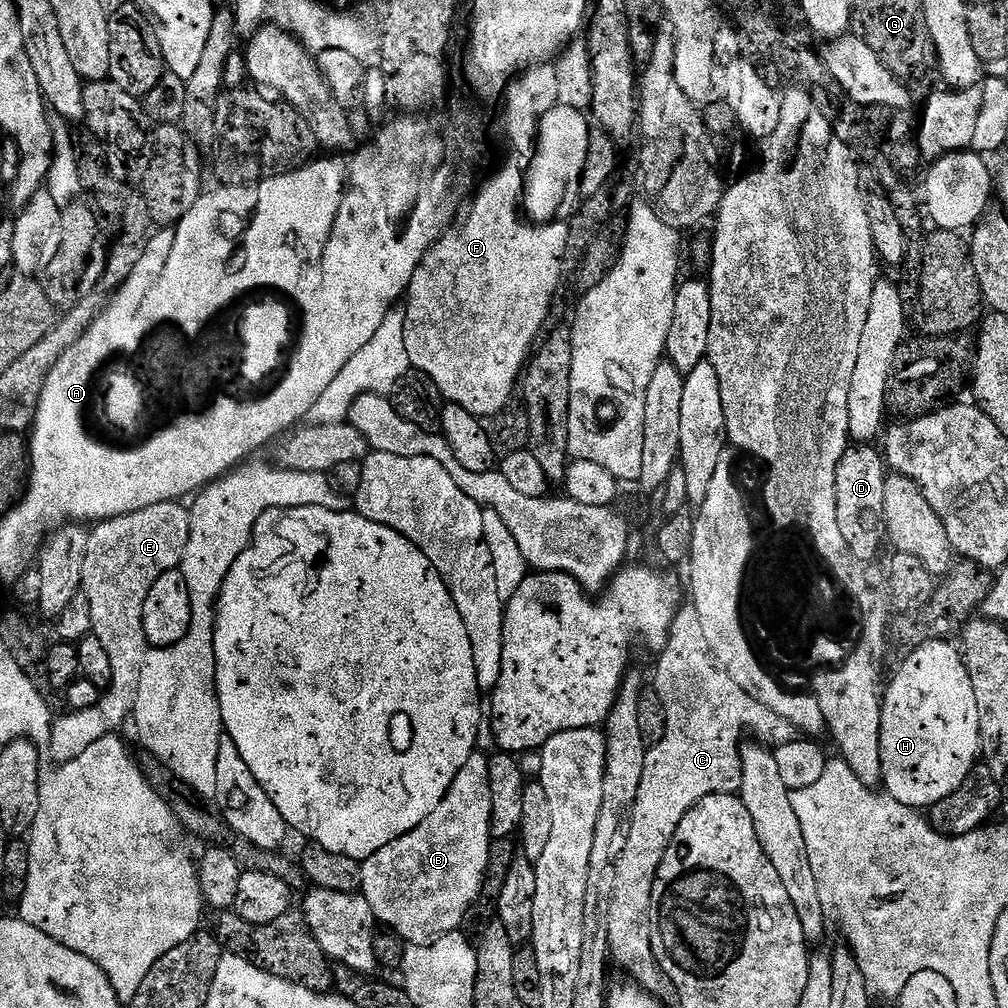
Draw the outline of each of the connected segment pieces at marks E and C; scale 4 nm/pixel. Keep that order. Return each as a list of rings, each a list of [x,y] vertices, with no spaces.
[[[167,500],[146,510],[115,516],[101,520],[88,533],[86,562],[82,562],[82,590],[90,601],[90,618],[92,619],[91,635],[97,636],[110,653],[110,686],[103,689],[101,698],[93,708],[88,710],[69,711],[68,716],[57,715],[52,722],[52,733],[46,745],[46,752],[56,759],[57,765],[74,762],[78,754],[90,750],[94,742],[104,736],[113,735],[136,711],[138,702],[138,682],[142,682],[142,662],[150,647],[146,630],[142,626],[142,609],[146,607],[146,598],[154,582],[162,574],[179,569],[186,554],[186,542],[190,538],[190,511],[183,503]]]
[[[690,602],[676,611],[668,641],[659,652],[657,660],[660,661],[656,664],[654,687],[662,698],[662,706],[666,706],[666,734],[662,734],[662,742],[651,745],[645,754],[642,784],[638,789],[637,801],[634,802],[630,839],[617,862],[617,878],[610,907],[609,950],[611,959],[620,963],[632,975],[629,977],[635,983],[657,1000],[667,1002],[675,1001],[678,993],[662,966],[658,966],[658,958],[654,958],[654,946],[650,938],[650,910],[658,866],[662,866],[662,858],[682,818],[686,818],[689,810],[698,806],[702,798],[714,794],[739,793],[743,772],[740,732],[749,728],[757,736],[753,736],[757,741],[775,746],[790,742],[797,735],[798,729],[790,721],[774,714],[774,710],[762,706],[762,702],[750,698],[750,694],[746,694],[746,690],[742,690],[742,686],[738,686],[738,682],[734,682],[734,678],[726,674],[718,658],[714,658],[714,650],[710,650],[710,642],[706,642],[706,634],[702,631],[702,618],[698,618],[698,610]]]

